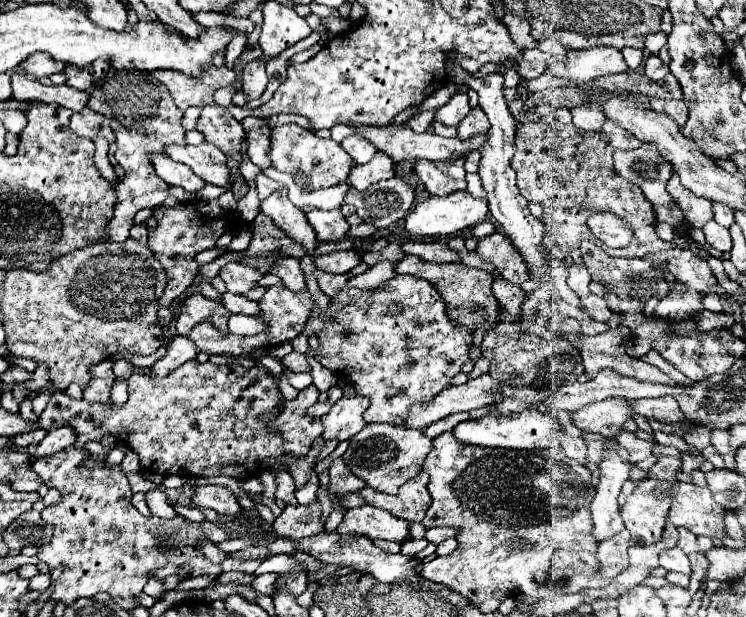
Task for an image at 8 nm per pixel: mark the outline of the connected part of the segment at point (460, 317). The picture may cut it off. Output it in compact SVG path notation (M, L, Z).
M406 255L398 265L396 265L396 273L398 275L414 275L418 279L426 279L428 283L432 283L436 287L436 291L442 295L442 299L446 301L446 313L448 317L464 327L468 333L476 333L476 331L488 331L494 325L500 323L502 317L502 307L496 301L494 293L492 293L492 281L494 277L488 271L476 269L476 267L468 267L464 263L428 263L422 261L420 257L414 255Z

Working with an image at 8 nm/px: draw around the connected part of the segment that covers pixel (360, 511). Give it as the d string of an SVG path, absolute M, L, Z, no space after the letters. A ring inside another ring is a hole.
M370 505L348 509L344 515L344 521L336 531L366 535L370 539L388 539L396 543L404 543L410 539L407 521L394 517L384 509L376 509Z

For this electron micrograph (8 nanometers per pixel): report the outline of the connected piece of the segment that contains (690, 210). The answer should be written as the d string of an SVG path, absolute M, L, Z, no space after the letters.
M672 173L670 181L666 183L666 189L678 201L678 205L684 211L690 227L702 228L708 221L713 219L712 203L704 197L696 197L692 191L684 189L680 185L680 177L676 177L676 173Z

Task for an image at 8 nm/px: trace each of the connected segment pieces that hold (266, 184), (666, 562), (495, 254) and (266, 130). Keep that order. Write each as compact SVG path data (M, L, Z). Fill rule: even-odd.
M264 173L256 175L254 183L256 183L256 191L258 191L258 199L260 199L260 201L262 201L264 197L270 197L270 195L272 195L272 189L276 189L276 187L280 187L280 189L286 189L282 183L278 183L278 181L274 181L274 179L266 177Z
M672 547L668 551L662 551L660 555L660 567L664 567L666 571L678 571L678 573L686 573L690 575L690 561L686 557L686 553L678 547Z
M492 233L492 235L484 237L484 239L480 239L478 249L476 249L476 253L484 261L492 263L498 269L500 275L502 275L502 255L516 255L518 253L516 247L512 245L512 241L504 239L504 237L506 235L502 235L502 233Z
M258 127L258 129L250 129L246 131L246 141L248 141L248 159L258 165L260 169L272 167L272 163L268 161L268 149L272 143L272 129L270 127Z

